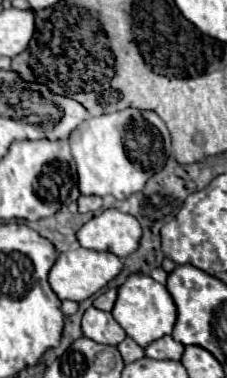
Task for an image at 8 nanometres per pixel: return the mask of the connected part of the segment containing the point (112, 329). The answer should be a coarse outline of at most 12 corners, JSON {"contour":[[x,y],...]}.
{"contour":[[89,307],[83,313],[85,337],[119,345],[127,337],[111,313]]}

